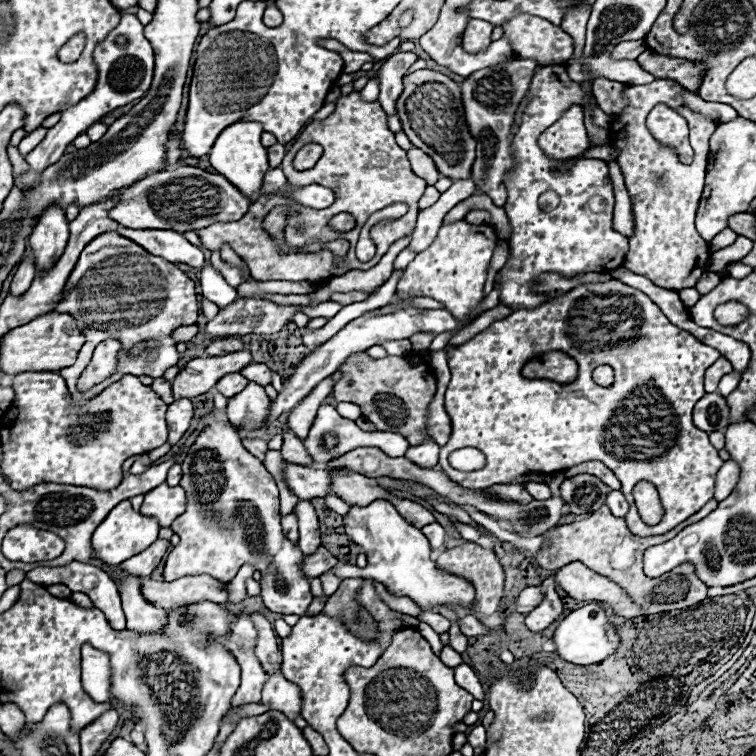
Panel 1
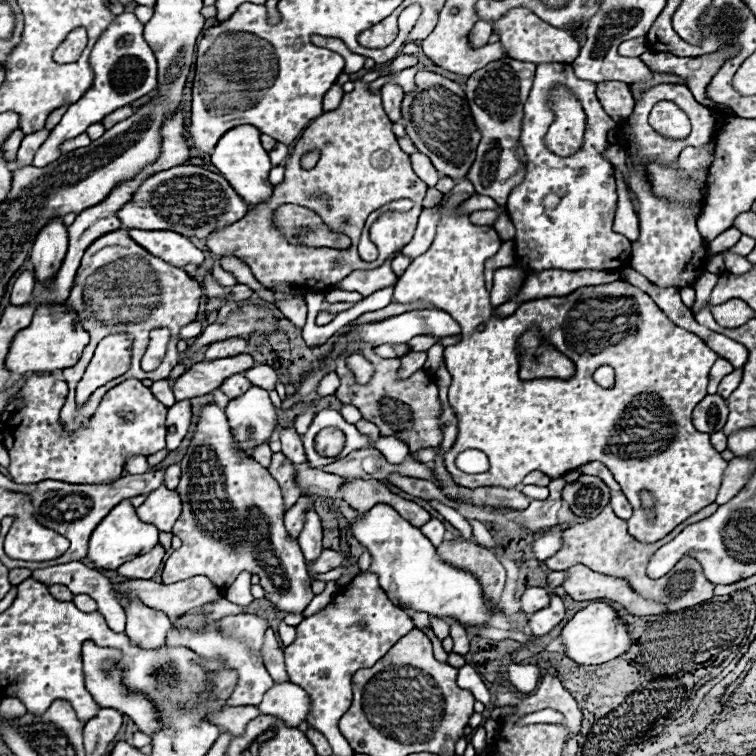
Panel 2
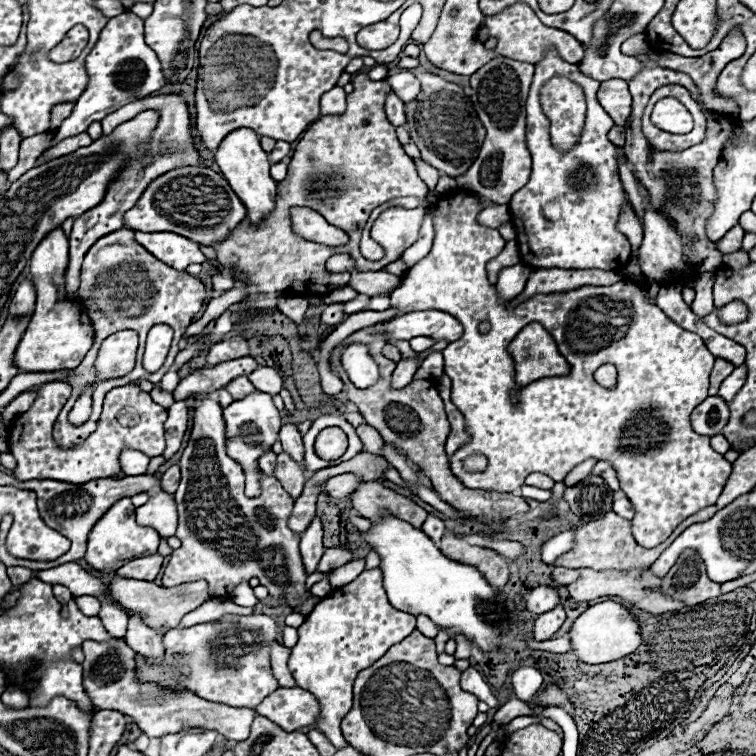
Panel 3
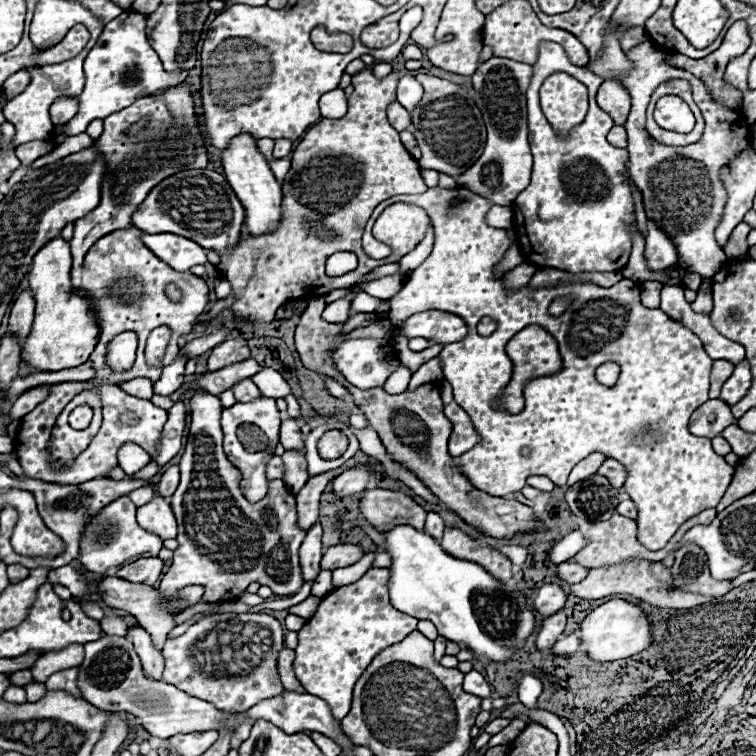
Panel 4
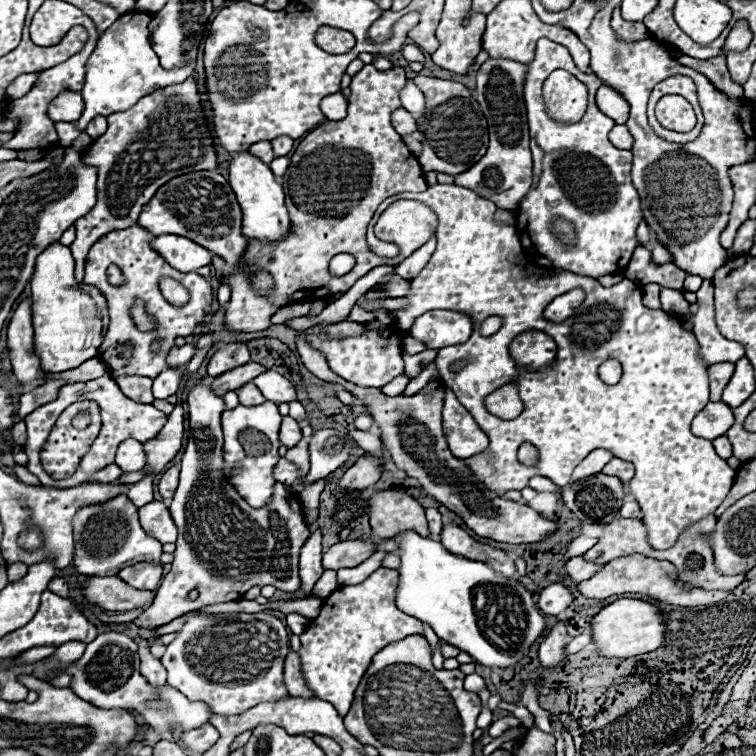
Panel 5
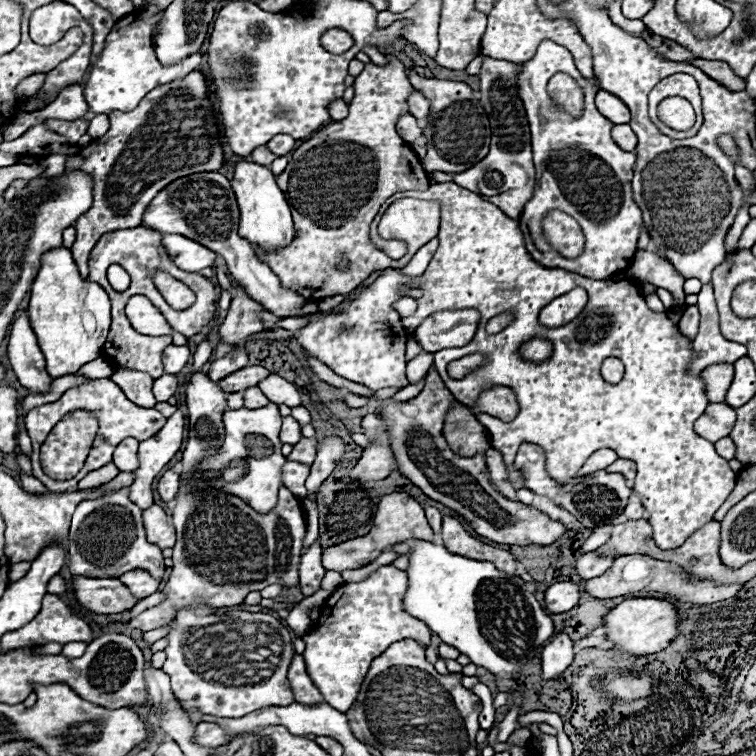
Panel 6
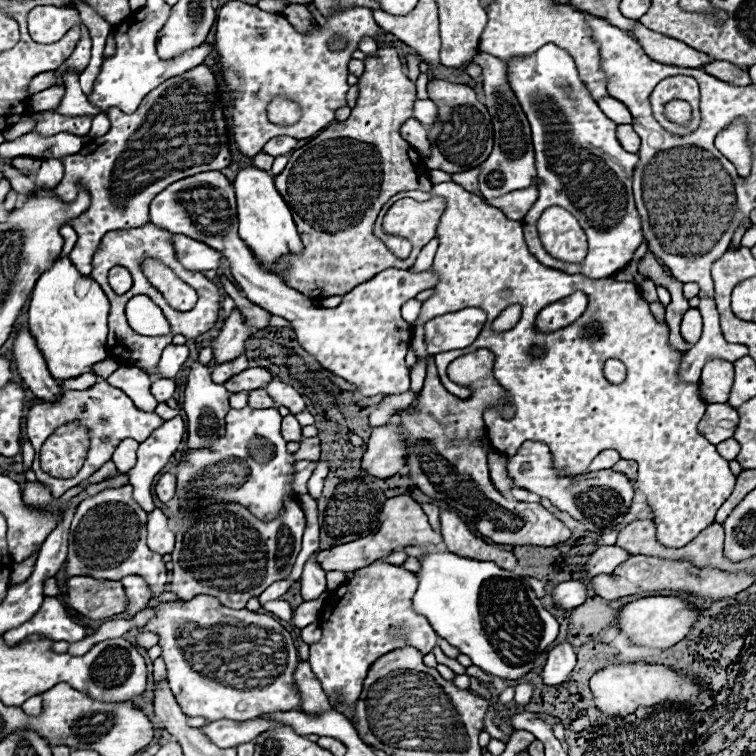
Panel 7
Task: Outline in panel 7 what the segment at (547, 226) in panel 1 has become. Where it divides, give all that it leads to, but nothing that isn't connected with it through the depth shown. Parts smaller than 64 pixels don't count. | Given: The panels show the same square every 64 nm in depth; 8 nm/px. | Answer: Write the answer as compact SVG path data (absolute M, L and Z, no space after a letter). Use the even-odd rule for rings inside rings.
M548 43L532 56L508 60L510 86L532 126L532 144L538 170L538 200L524 216L524 238L528 250L544 264L566 274L586 274L588 278L608 278L622 270L642 242L640 214L632 196L632 170L636 154L626 152L616 140L616 126L592 100L588 88L578 78L574 60L563 49ZM568 84L570 92L562 86ZM550 206L562 206L580 218L588 236L588 254L580 264L552 258L538 236L536 224Z

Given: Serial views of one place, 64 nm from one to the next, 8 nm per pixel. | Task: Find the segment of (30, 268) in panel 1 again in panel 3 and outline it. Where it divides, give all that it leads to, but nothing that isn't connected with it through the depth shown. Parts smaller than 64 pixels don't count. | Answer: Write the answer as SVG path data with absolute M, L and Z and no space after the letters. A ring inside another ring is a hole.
M26 278L18 284L12 302L10 302L10 314L14 316L26 316L34 312L34 304L36 304L36 290L32 286L32 280Z

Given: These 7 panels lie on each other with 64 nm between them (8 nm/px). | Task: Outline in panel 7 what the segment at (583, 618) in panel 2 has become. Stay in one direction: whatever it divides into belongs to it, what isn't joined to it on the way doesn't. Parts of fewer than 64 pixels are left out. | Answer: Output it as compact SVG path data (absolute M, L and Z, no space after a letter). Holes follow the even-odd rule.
M648 596L628 602L616 616L620 634L628 636L632 644L642 648L670 648L680 642L698 618L698 610L690 608L688 602L674 596Z

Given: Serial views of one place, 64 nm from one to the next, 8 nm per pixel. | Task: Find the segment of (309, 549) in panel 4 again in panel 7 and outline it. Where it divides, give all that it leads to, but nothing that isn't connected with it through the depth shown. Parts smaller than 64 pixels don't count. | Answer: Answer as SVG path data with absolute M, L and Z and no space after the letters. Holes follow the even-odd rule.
M314 552L314 554L308 558L308 562L304 564L302 576L300 576L302 598L304 598L304 600L314 600L314 598L318 598L318 596L326 590L326 572L318 566L316 554L318 554L318 552Z

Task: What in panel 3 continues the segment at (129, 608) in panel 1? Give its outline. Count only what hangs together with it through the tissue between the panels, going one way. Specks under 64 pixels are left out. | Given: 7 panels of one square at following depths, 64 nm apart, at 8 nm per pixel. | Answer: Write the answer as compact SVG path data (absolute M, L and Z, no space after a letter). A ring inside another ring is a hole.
M130 614L128 632L126 632L124 640L134 652L140 652L146 658L160 660L164 656L162 636L164 636L162 630L156 630L156 628L150 628L148 624L144 624L144 616Z

